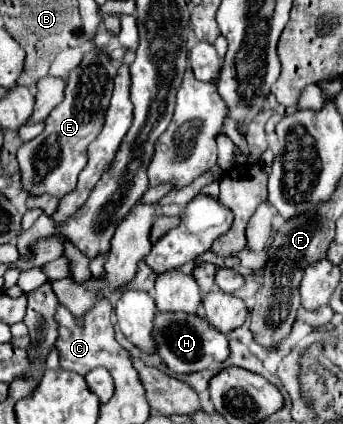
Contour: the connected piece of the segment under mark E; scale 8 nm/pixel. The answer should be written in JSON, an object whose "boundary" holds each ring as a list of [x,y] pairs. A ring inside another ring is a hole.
{"boundary":[[[97,48],[91,50],[81,66],[73,70],[67,78],[65,100],[51,110],[45,120],[45,130],[31,142],[25,142],[17,160],[21,166],[21,188],[29,196],[51,194],[63,198],[77,186],[77,176],[87,164],[87,148],[99,136],[105,122],[105,110],[111,100],[113,90],[113,62],[105,52]]]}

